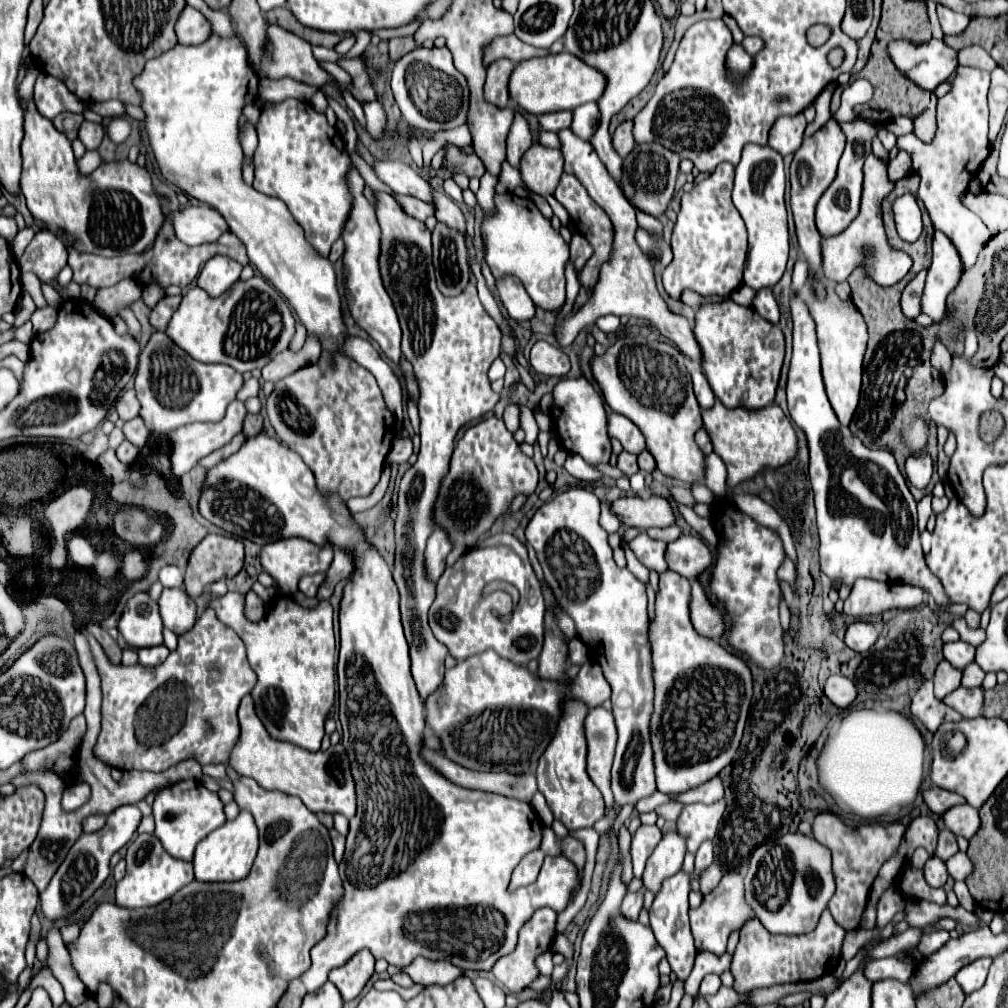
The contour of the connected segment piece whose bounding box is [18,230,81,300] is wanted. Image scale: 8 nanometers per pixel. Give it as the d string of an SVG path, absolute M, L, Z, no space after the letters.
M38 230L18 264L22 272L34 272L40 282L52 286L64 300L79 298L79 284L74 281L67 286L58 284L58 274L66 266L66 256L66 246L60 242L58 236L48 230Z

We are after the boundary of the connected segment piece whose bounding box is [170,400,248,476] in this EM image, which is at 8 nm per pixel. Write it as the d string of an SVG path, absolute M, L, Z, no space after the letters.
M234 400L228 410L226 410L226 416L220 420L220 422L196 422L196 424L188 424L188 426L182 426L178 430L174 430L170 434L170 440L174 442L174 450L172 450L172 472L176 476L182 476L186 472L190 472L194 466L198 466L198 462L212 454L214 450L226 446L238 432L242 432L244 428L244 420L248 416L248 410L244 406L244 402L240 400Z

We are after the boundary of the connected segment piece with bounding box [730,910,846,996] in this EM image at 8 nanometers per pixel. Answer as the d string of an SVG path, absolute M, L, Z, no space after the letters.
M828 910L822 912L820 922L812 932L800 936L770 934L758 918L746 920L744 928L740 930L740 942L736 946L730 968L734 974L734 990L746 996L758 988L770 988L790 982L808 982L834 972L840 960L840 946L844 934L846 930L834 922Z

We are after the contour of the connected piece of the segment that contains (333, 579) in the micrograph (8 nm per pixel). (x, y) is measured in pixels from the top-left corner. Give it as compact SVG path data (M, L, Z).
M334 550L334 560L326 572L326 578L324 578L324 584L320 584L318 588L318 598L320 600L328 600L332 596L332 590L334 586L340 582L340 580L346 580L354 570L354 562L352 562L352 556L344 550Z

